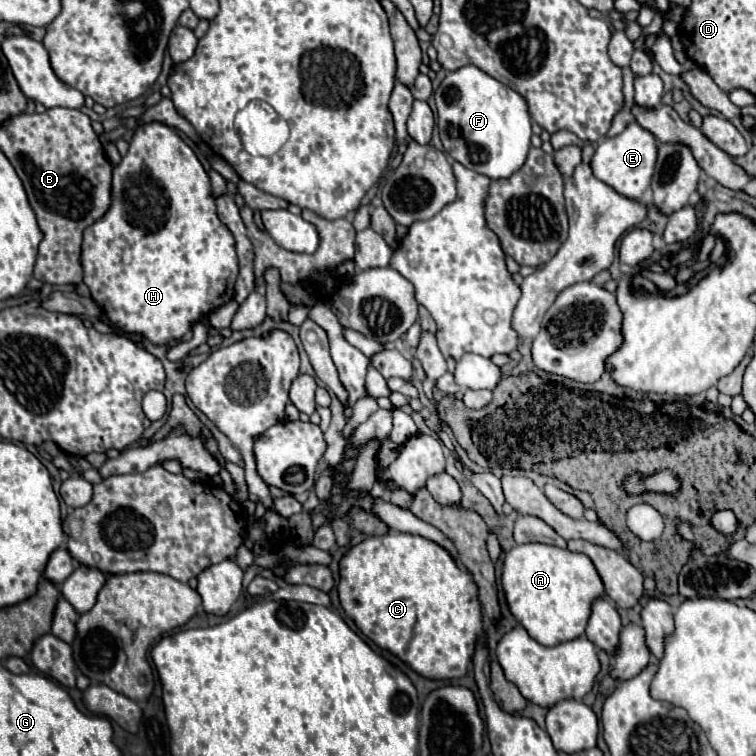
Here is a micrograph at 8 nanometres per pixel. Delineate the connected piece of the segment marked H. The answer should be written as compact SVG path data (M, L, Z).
M160 121L136 127L128 155L114 167L112 207L100 221L84 231L82 267L84 283L90 287L92 299L108 313L120 331L140 333L156 345L178 341L192 329L194 321L234 297L238 277L234 237L216 215L208 173L196 153L172 127Z

